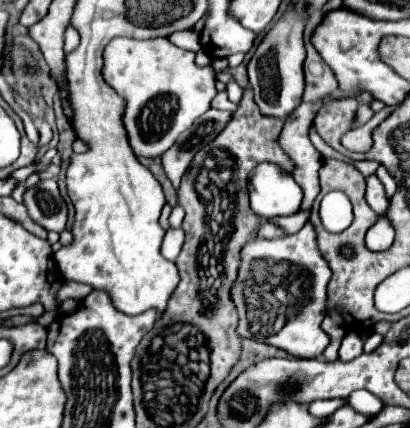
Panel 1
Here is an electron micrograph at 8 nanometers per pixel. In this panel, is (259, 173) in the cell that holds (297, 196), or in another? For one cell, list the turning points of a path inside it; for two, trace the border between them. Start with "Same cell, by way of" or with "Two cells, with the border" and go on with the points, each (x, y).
Same cell, by way of (277, 189)

